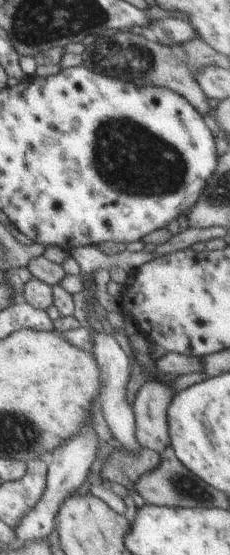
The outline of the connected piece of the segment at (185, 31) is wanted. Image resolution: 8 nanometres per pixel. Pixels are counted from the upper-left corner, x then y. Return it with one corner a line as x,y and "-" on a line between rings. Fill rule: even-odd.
176,17
152,20
144,31
156,38
162,45
169,47
181,45
196,37
190,22

